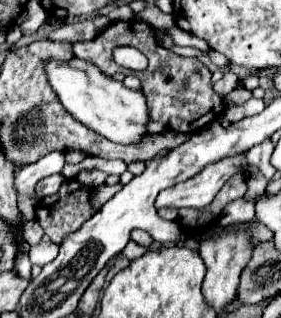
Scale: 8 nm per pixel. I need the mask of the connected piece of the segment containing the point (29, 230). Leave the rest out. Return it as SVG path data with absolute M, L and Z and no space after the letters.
M31 220L23 225L23 238L29 245L36 245L41 242L44 236L44 230L37 223L37 221Z

